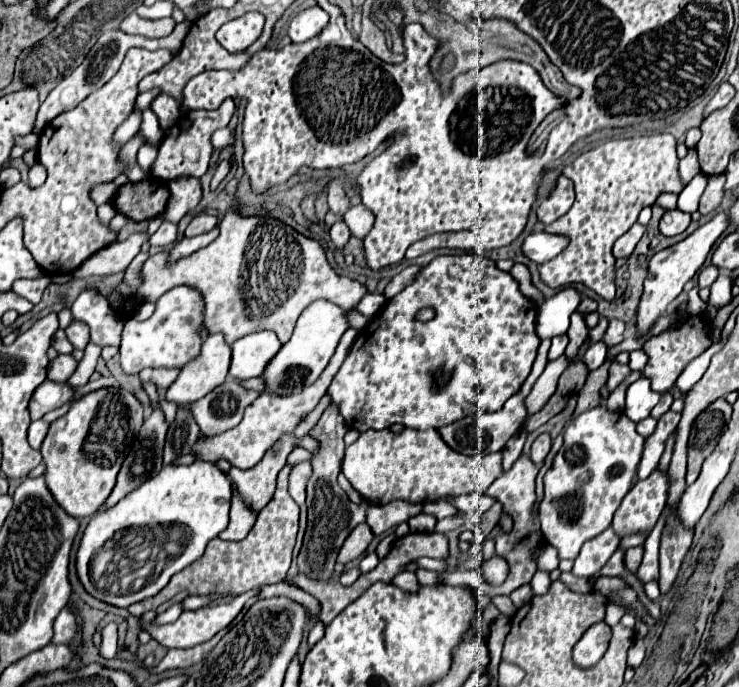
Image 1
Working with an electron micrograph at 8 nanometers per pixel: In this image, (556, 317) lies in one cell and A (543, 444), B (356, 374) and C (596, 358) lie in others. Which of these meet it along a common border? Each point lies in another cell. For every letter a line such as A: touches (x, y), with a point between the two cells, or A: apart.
A: apart
B: touches (535, 324)
C: apart

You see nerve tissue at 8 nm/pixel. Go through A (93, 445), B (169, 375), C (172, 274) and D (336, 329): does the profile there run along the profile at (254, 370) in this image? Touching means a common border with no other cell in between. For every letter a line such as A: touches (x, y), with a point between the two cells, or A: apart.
A: apart
B: apart
C: touches (260, 330)
D: touches (271, 359)

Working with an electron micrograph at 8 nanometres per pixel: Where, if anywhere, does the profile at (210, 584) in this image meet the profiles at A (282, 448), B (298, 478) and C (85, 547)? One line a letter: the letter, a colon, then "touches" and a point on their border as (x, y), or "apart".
A: touches (275, 489)
B: touches (288, 488)
C: touches (176, 574)

